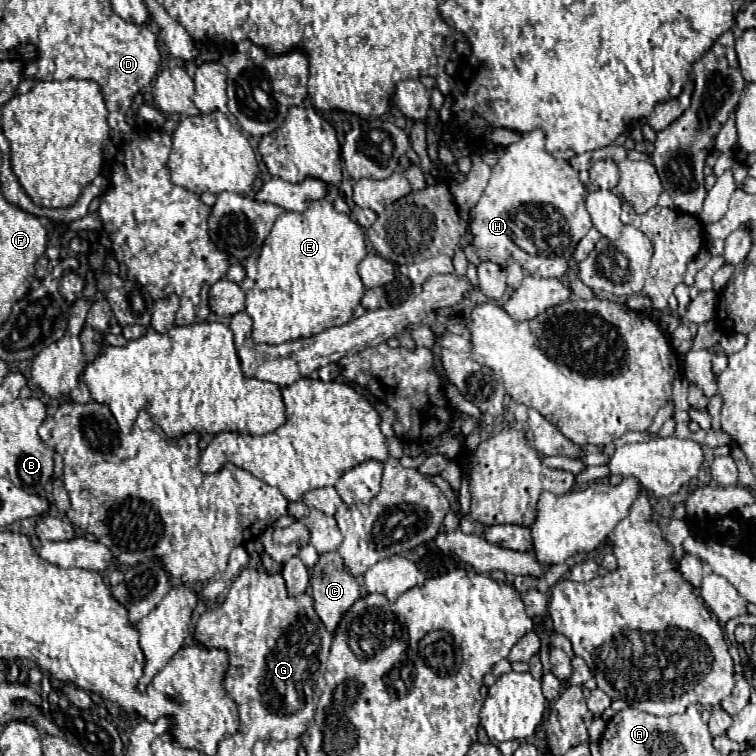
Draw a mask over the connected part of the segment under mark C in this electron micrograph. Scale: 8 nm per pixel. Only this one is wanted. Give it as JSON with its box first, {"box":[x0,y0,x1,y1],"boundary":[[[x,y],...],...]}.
{"box":[310,552,360,636],"boundary":[[[330,552],[322,554],[318,564],[312,568],[310,584],[314,610],[326,630],[334,636],[338,620],[342,620],[350,606],[360,598],[358,582],[344,570],[342,558],[336,552]]]}

